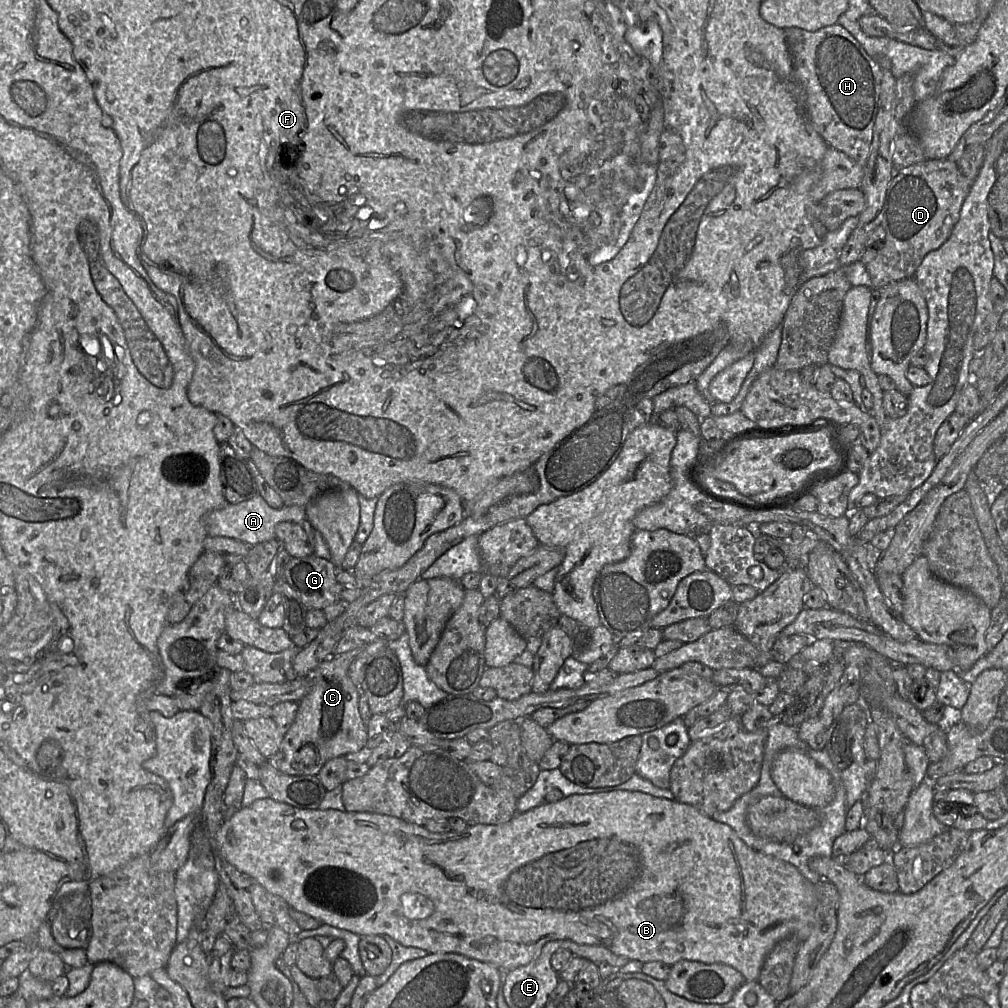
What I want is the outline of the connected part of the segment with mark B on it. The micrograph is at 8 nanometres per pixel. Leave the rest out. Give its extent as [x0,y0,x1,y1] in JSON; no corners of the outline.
[215,790,815,981]

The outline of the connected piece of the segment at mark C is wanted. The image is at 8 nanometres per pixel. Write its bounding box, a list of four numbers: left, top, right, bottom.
[267,648,368,776]

